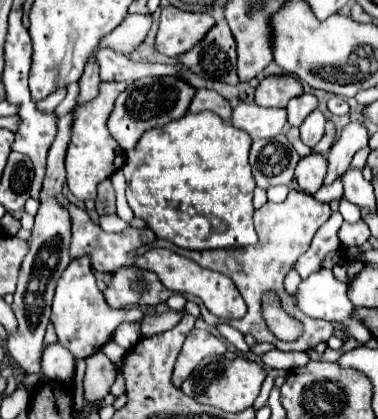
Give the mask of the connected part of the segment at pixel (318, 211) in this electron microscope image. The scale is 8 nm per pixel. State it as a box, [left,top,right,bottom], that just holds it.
[152,190,334,352]

